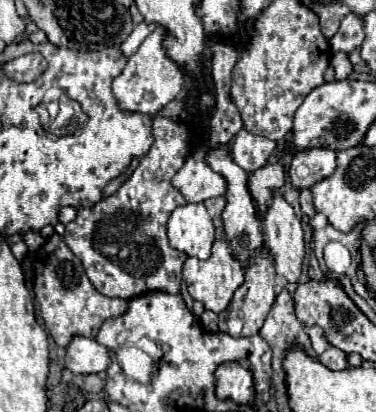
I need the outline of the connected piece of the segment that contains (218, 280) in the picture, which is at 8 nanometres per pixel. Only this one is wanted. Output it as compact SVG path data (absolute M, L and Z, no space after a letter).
M216 240L212 247L211 257L208 260L188 258L184 262L184 280L188 284L188 292L194 300L200 300L206 310L220 314L232 300L236 288L244 282L244 268L240 262L234 260L232 250L226 240Z

